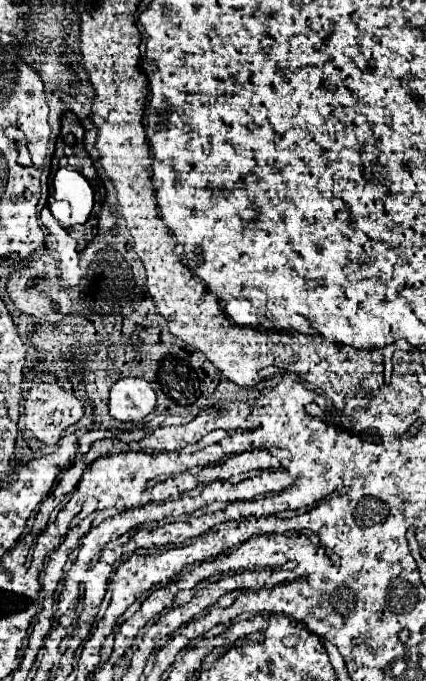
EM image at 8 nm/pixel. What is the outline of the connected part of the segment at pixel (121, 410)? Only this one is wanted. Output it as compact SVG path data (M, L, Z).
M123 377L109 391L109 413L117 421L141 421L155 409L155 391L145 379Z

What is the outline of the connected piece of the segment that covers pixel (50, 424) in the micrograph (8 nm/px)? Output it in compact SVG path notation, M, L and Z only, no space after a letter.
M39 383L25 399L25 427L45 445L55 445L65 429L83 417L83 403L57 387Z

